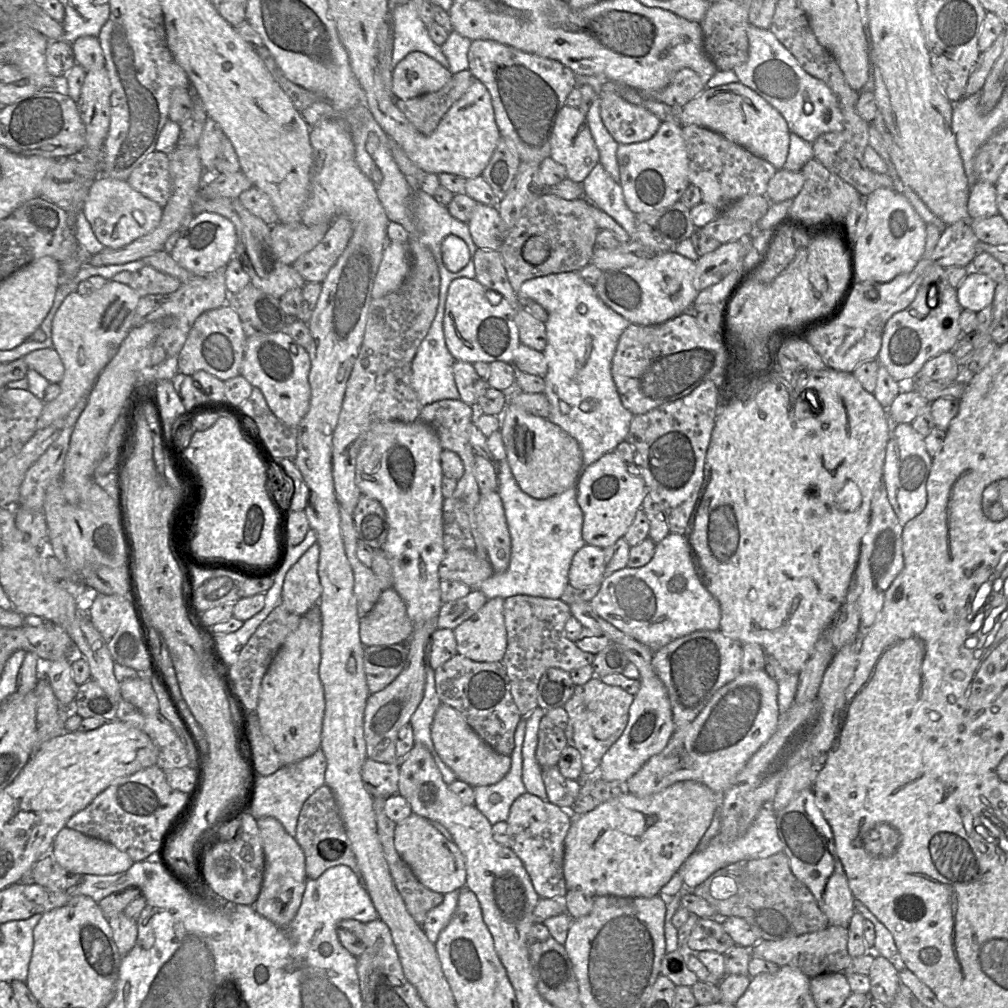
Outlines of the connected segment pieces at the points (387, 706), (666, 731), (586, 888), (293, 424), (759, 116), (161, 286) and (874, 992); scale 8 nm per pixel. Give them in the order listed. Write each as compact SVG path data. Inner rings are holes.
M437 619L413 624L413 632L408 641L408 654L401 673L383 690L369 694L363 717L363 734L367 758L387 764L398 764L396 737L404 725L410 722L412 714L420 704L426 681L426 668L431 646L431 636L437 629Z
M577 602L570 605L570 611L583 627L602 631L607 638L619 644L628 662L633 663L640 674L640 689L629 708L628 723L617 741L603 755L598 775L608 783L624 784L652 756L660 753L668 744L675 730L673 714L666 687L660 681L652 666L653 651L644 644L625 635L592 609L590 602Z
M695 781L677 782L664 790L647 796L638 797L631 793L621 793L610 800L598 805L595 809L585 814L572 816L571 826L564 840L563 874L567 890L578 890L585 895L619 896L619 897L644 897L651 898L659 894L661 888L668 883L672 876L679 870L685 860L697 849L697 846L709 828L713 816L720 808L720 796L716 795L709 787Z
M285 331L247 337L240 375L253 387L261 390L272 413L290 428L296 428L309 410L309 371L310 358L307 350Z
M739 81L705 88L678 110L677 120L682 125L697 125L721 134L768 161L777 170L783 169L786 162L791 134L786 120L764 98Z
M147 265L139 271L132 273L131 277L129 286L141 298L153 294L173 293L182 284L179 279L157 271Z
M875 955L868 977L870 998L889 1006L894 1001L900 985L899 972L893 963L881 955Z

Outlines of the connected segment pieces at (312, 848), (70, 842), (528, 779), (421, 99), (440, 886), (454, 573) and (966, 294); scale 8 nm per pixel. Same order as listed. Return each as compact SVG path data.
M324 784L318 788L304 802L298 816L295 840L305 855L307 879L317 879L327 869L345 865L362 881L360 869L346 835L334 795L327 785Z
M67 827L56 835L50 853L64 869L78 875L113 875L134 863L114 845Z
M537 707L526 719L525 735L522 745L522 781L528 793L547 800L547 792L542 779L542 768L536 760L538 729L546 710Z
M463 70L452 75L440 90L408 100L395 99L396 106L409 122L422 134L431 135L443 116L469 89L476 79Z
M412 813L397 823L394 832L394 845L398 854L426 888L446 894L465 887L466 869L463 855L457 845L447 840L428 822L428 819Z
M468 549L447 551L438 569L441 581L460 581L472 590L479 590L482 582L493 574L488 558L481 558Z
M968 272L957 288L957 299L964 310L978 313L991 306L997 283L985 274Z

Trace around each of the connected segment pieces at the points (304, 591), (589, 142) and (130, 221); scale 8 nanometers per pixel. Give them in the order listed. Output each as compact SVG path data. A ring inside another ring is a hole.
M315 542L286 573L281 604L287 611L303 616L318 605L322 593L318 576L319 552Z
M563 106L550 137L550 158L562 165L568 179L583 183L599 162L586 115L578 107Z
M100 176L89 188L83 213L99 242L105 248L119 249L155 230L161 222L163 208L134 190L128 181Z

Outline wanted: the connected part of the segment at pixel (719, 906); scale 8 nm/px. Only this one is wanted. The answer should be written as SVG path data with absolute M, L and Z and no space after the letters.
M784 852L745 860L717 870L692 893L711 904L721 918L743 918L759 940L781 940L825 929L830 925L815 897L791 871Z

